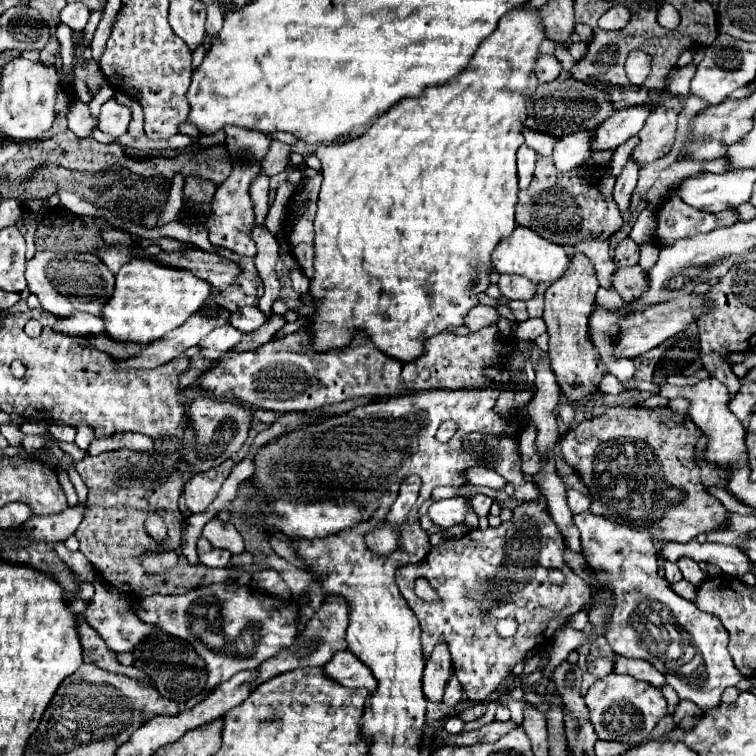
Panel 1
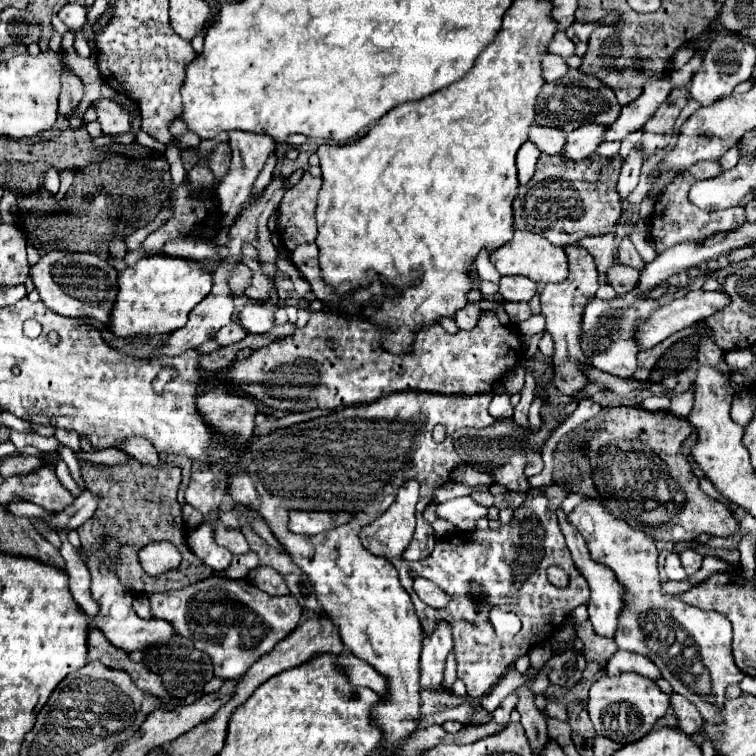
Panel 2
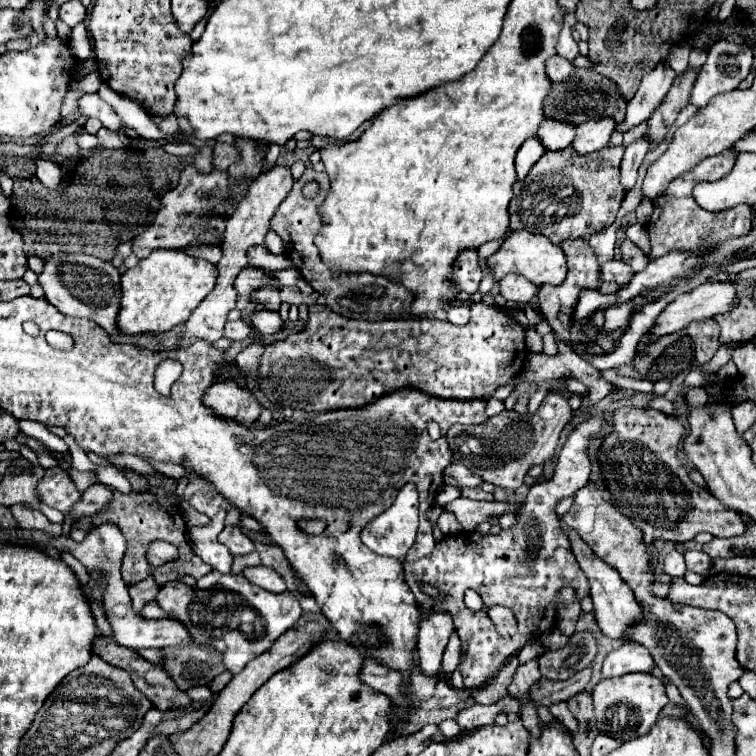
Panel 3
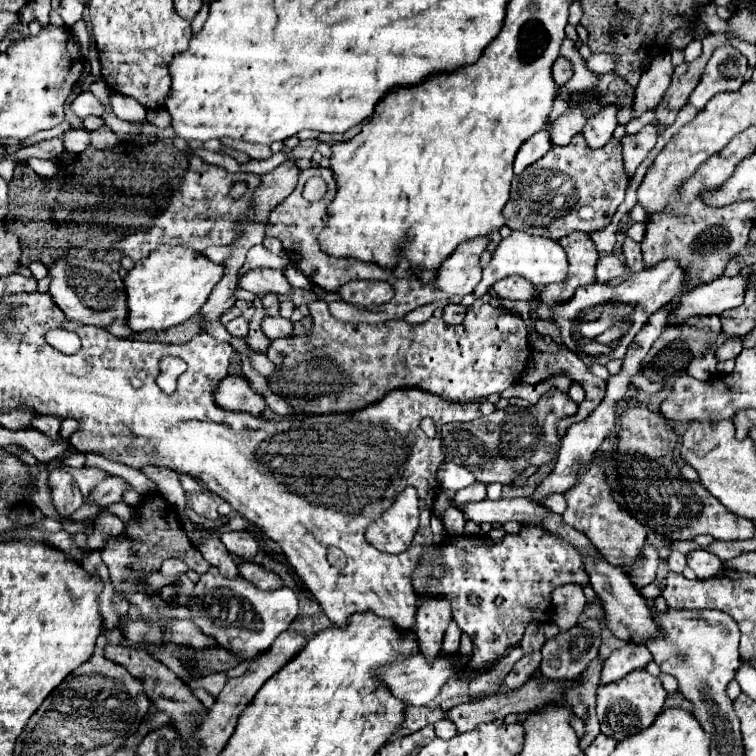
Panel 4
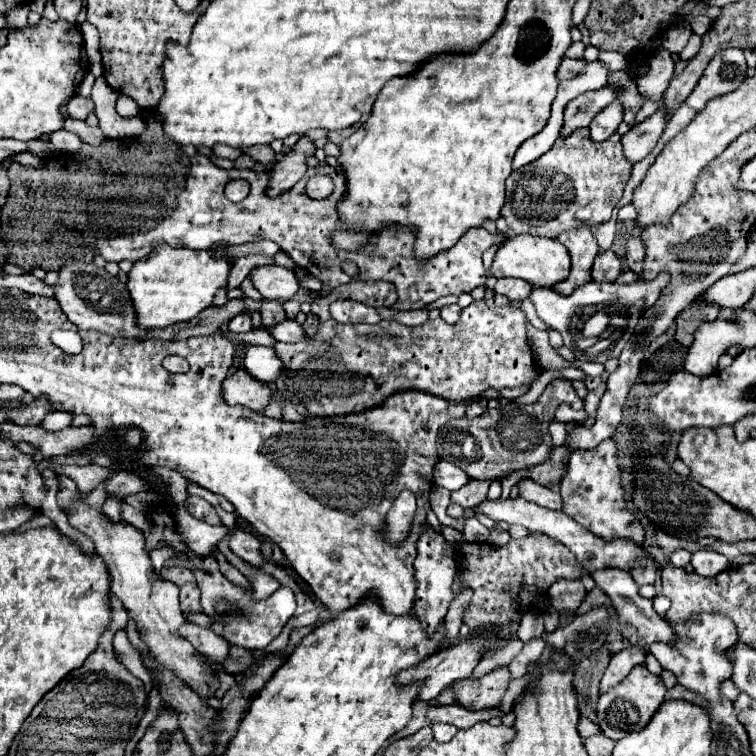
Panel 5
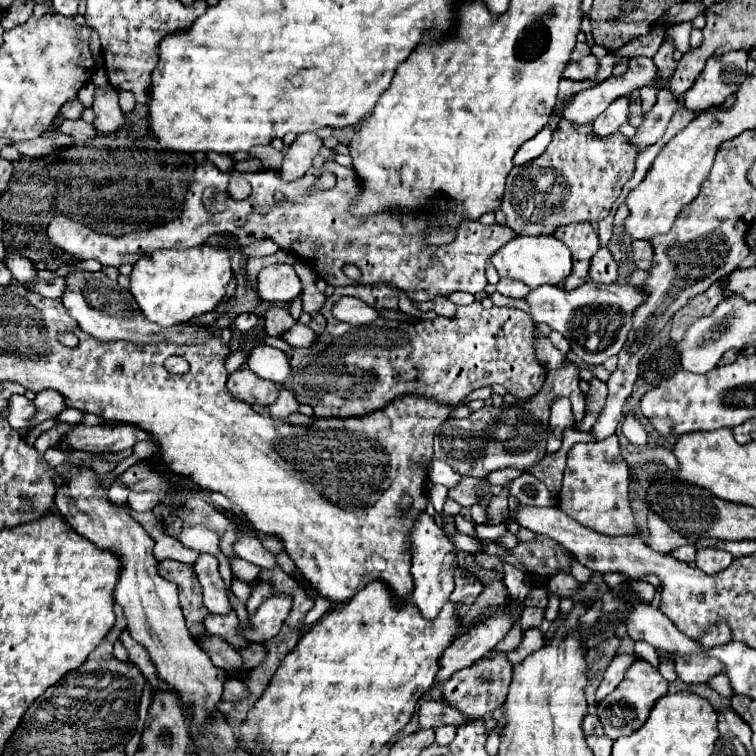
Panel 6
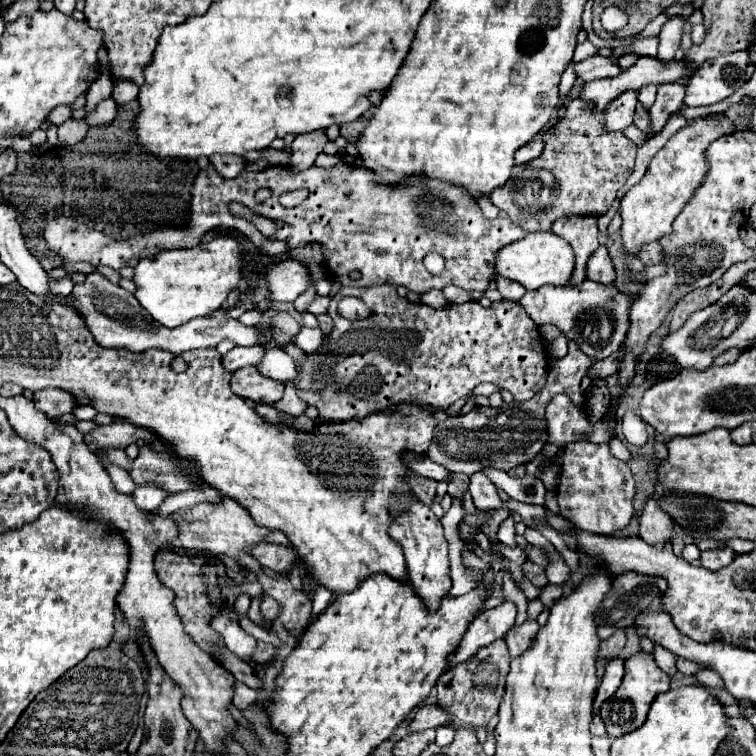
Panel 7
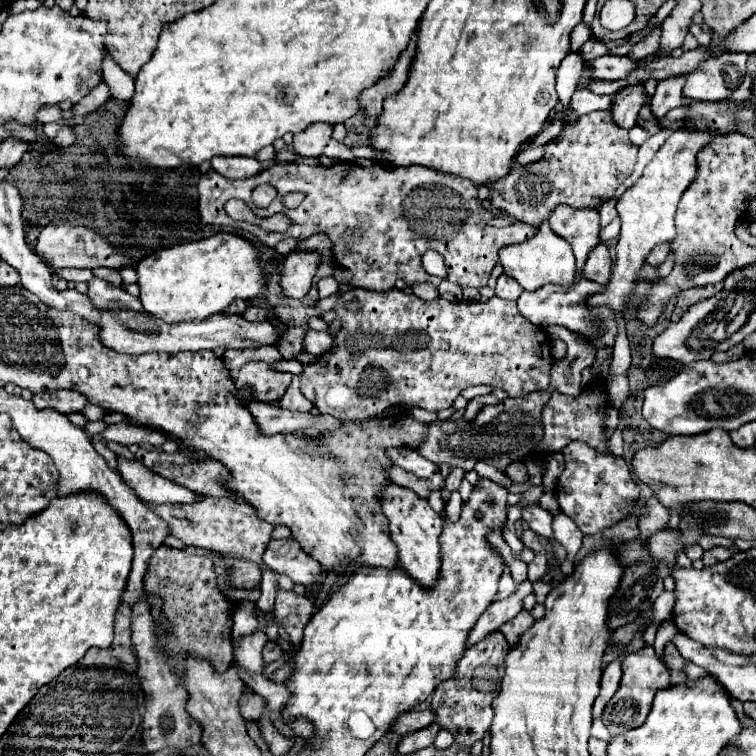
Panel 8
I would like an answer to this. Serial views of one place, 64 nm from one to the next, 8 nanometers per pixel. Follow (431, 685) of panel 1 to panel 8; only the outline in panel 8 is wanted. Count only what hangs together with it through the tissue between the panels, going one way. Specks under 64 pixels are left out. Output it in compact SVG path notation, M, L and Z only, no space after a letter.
M388 484L382 490L382 498L380 498L382 510L390 522L390 538L392 542L398 546L400 550L400 566L410 572L410 576L422 586L422 588L430 588L432 584L436 584L438 576L440 576L440 532L442 532L442 518L428 506L426 500L418 498L412 490L396 486L396 484Z

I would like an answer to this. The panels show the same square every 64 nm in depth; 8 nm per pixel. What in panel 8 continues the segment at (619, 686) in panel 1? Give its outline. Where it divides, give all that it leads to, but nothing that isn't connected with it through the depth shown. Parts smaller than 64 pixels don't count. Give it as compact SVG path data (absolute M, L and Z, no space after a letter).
M644 646L644 648L628 654L622 660L622 672L624 672L624 676L622 676L620 688L612 696L612 700L606 704L604 712L602 712L602 722L606 724L606 728L610 730L612 736L618 736L618 734L624 734L624 732L628 732L632 728L642 726L648 712L650 712L650 708L652 708L654 694L658 690L670 686L670 672L664 666L664 662L654 654L652 646Z

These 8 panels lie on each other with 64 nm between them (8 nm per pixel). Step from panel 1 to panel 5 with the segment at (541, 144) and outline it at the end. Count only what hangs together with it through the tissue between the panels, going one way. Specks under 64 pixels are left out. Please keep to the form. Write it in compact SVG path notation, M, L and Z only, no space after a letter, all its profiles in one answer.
M604 86L600 90L580 94L572 102L568 102L564 110L564 124L560 136L568 136L576 128L586 128L592 122L592 118L612 100L616 100L616 88Z

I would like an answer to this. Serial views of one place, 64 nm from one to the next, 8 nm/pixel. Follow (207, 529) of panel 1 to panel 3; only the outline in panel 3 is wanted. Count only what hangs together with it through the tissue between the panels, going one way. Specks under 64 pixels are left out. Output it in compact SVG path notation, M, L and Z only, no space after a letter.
M224 526L224 530L218 534L218 540L236 556L236 554L250 554L254 552L254 542L242 534L236 526Z

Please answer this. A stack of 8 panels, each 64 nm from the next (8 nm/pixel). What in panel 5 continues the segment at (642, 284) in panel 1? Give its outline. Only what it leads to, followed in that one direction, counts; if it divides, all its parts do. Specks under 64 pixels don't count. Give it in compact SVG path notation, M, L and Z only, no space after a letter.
M612 250L596 256L594 268L592 268L592 278L596 282L614 282L620 272L622 272L622 262Z

